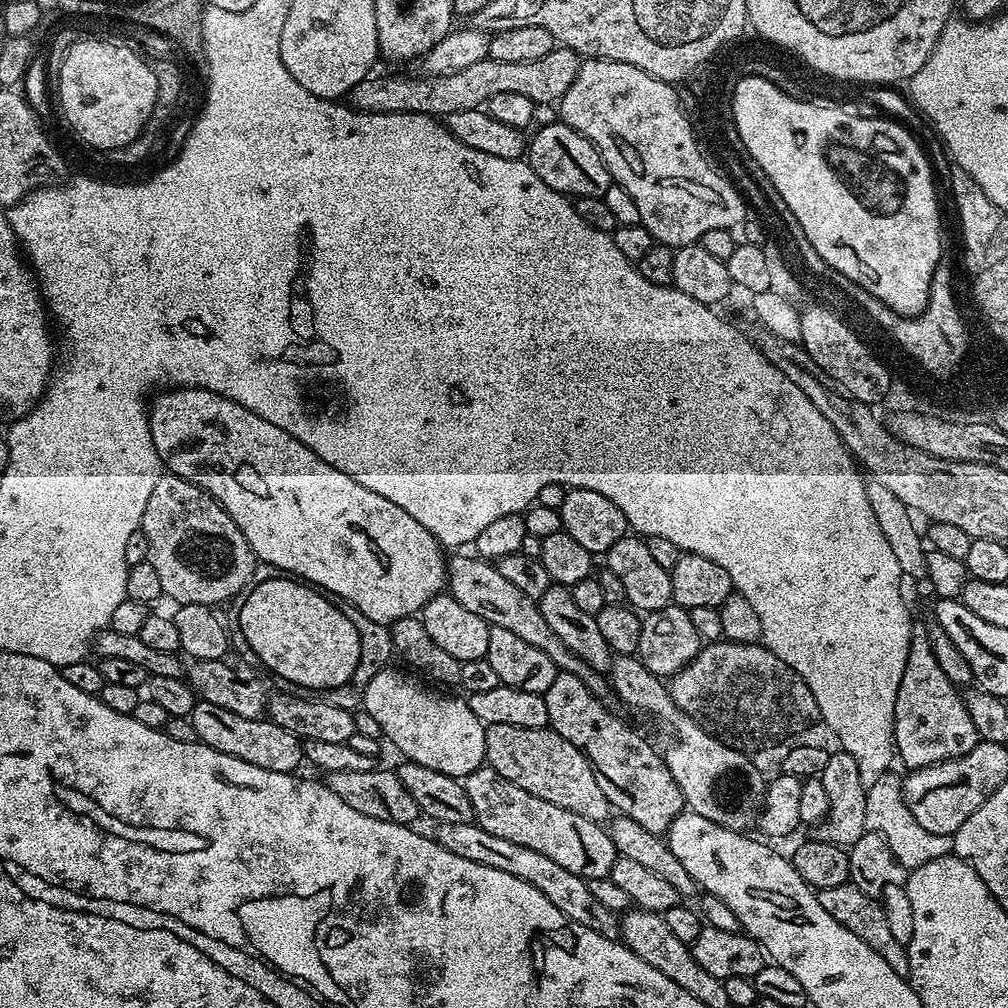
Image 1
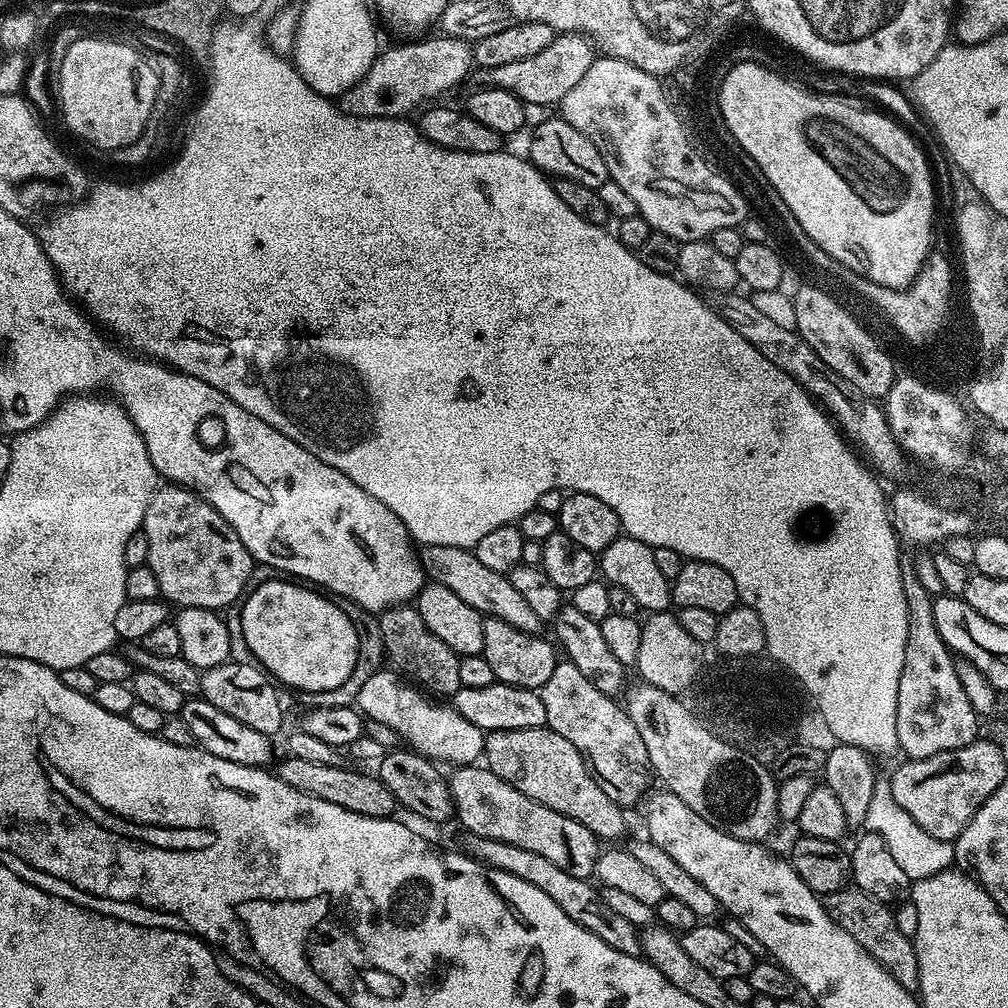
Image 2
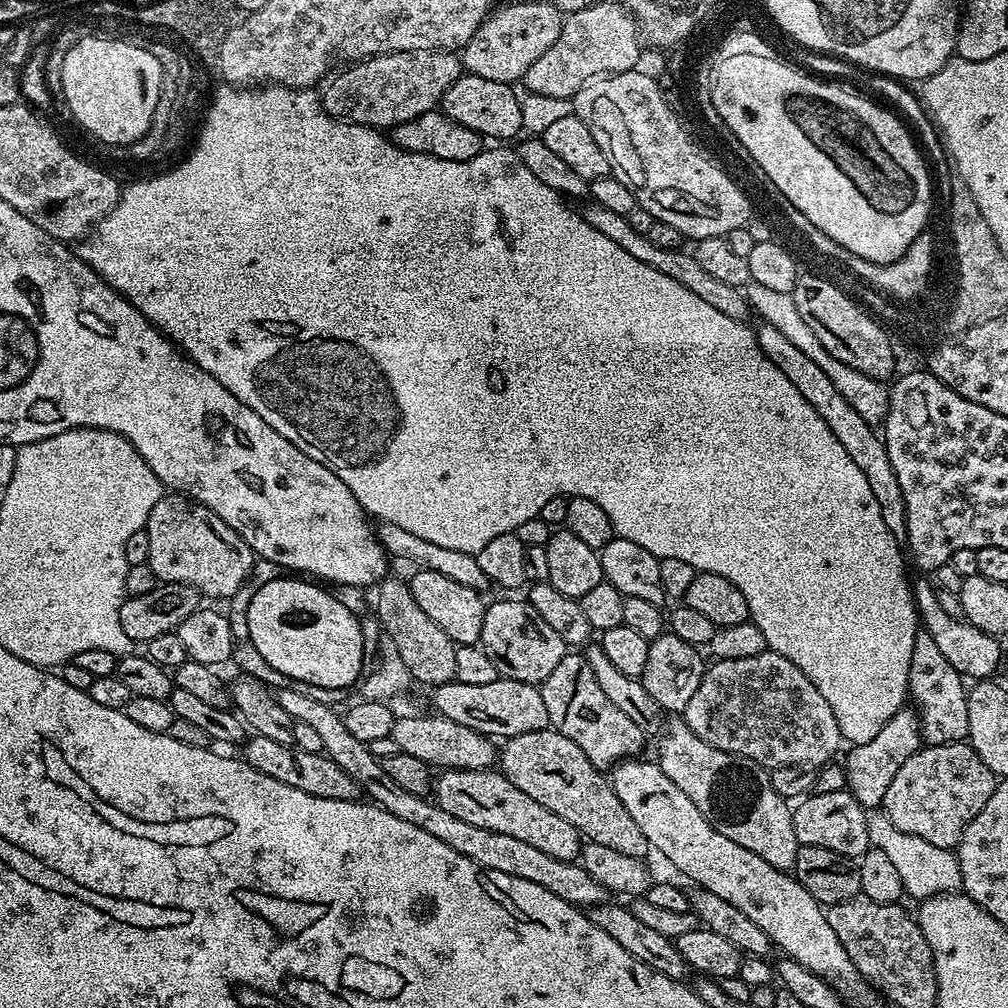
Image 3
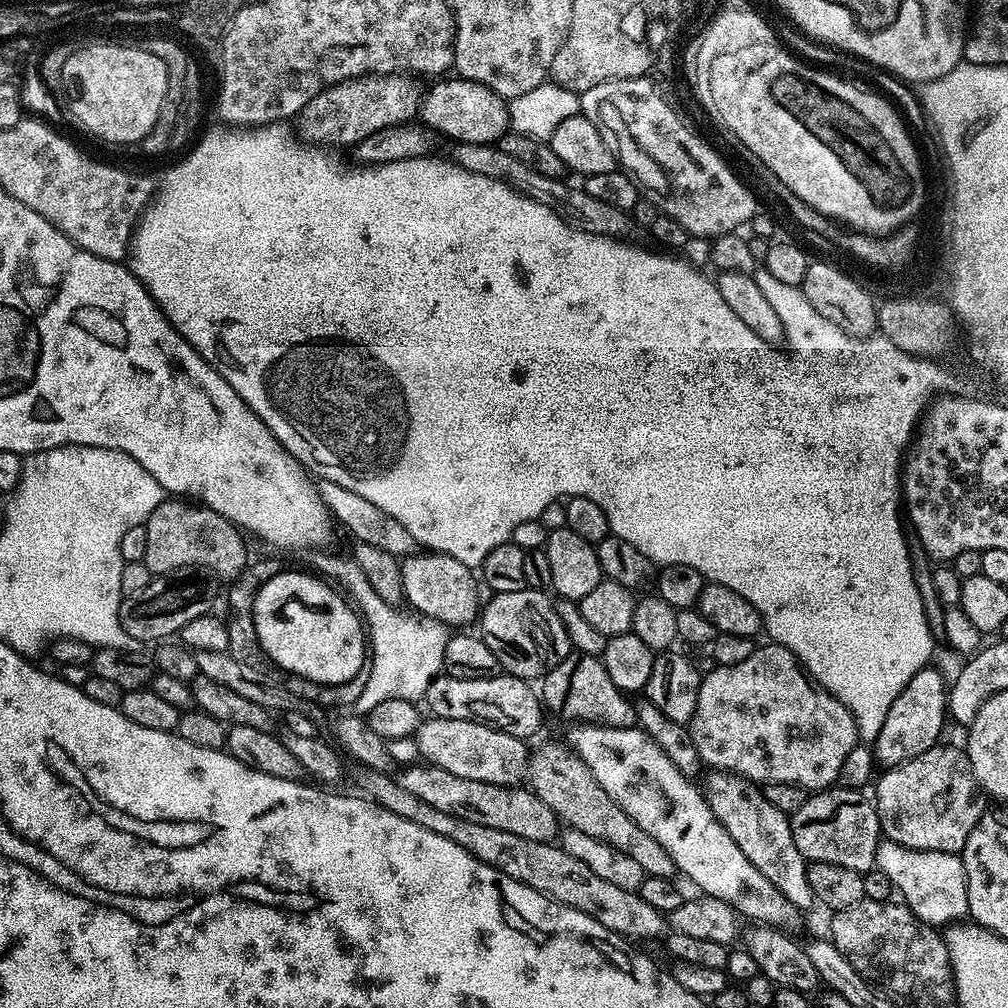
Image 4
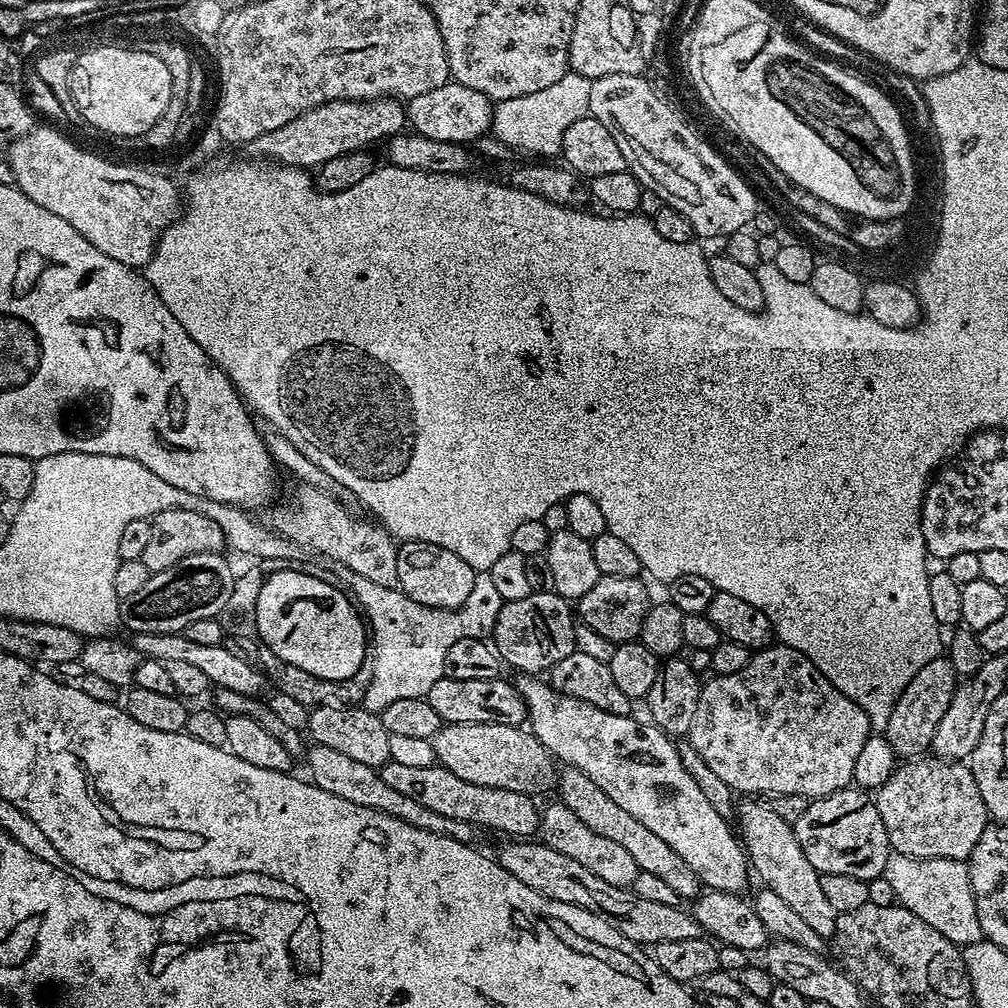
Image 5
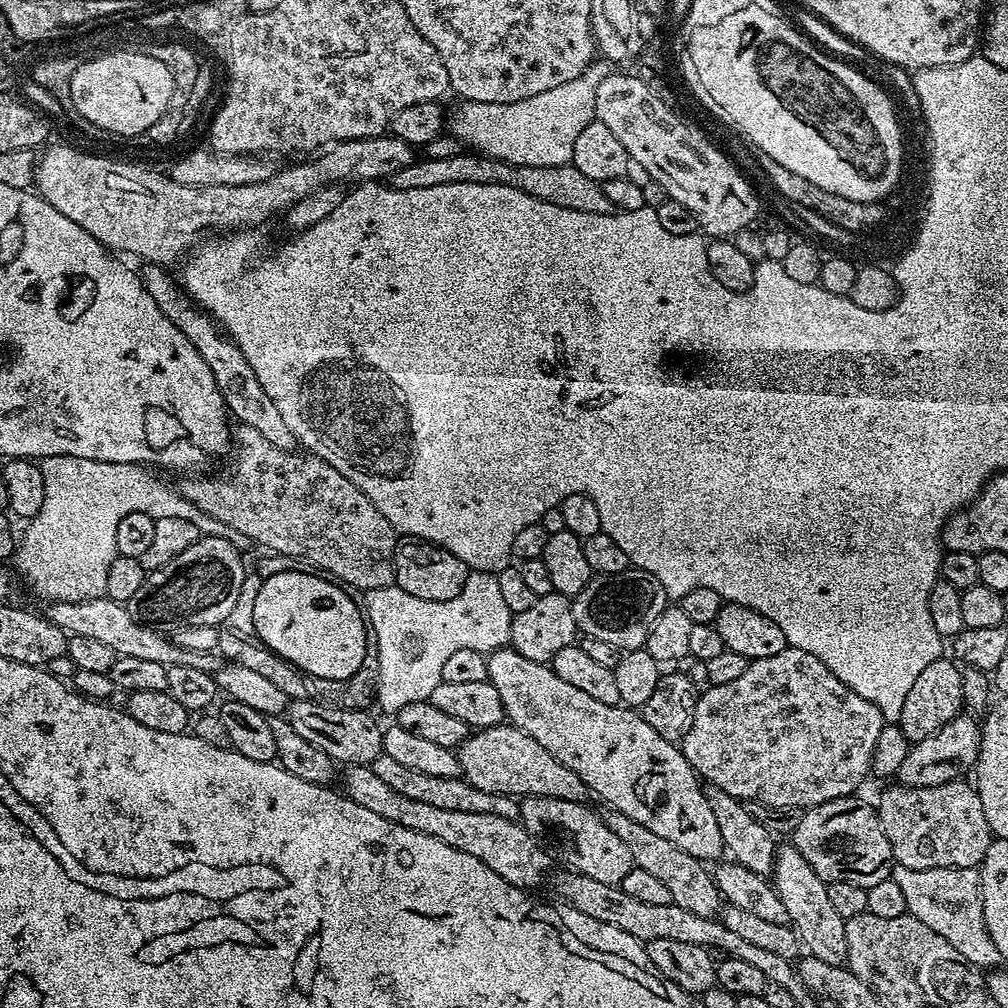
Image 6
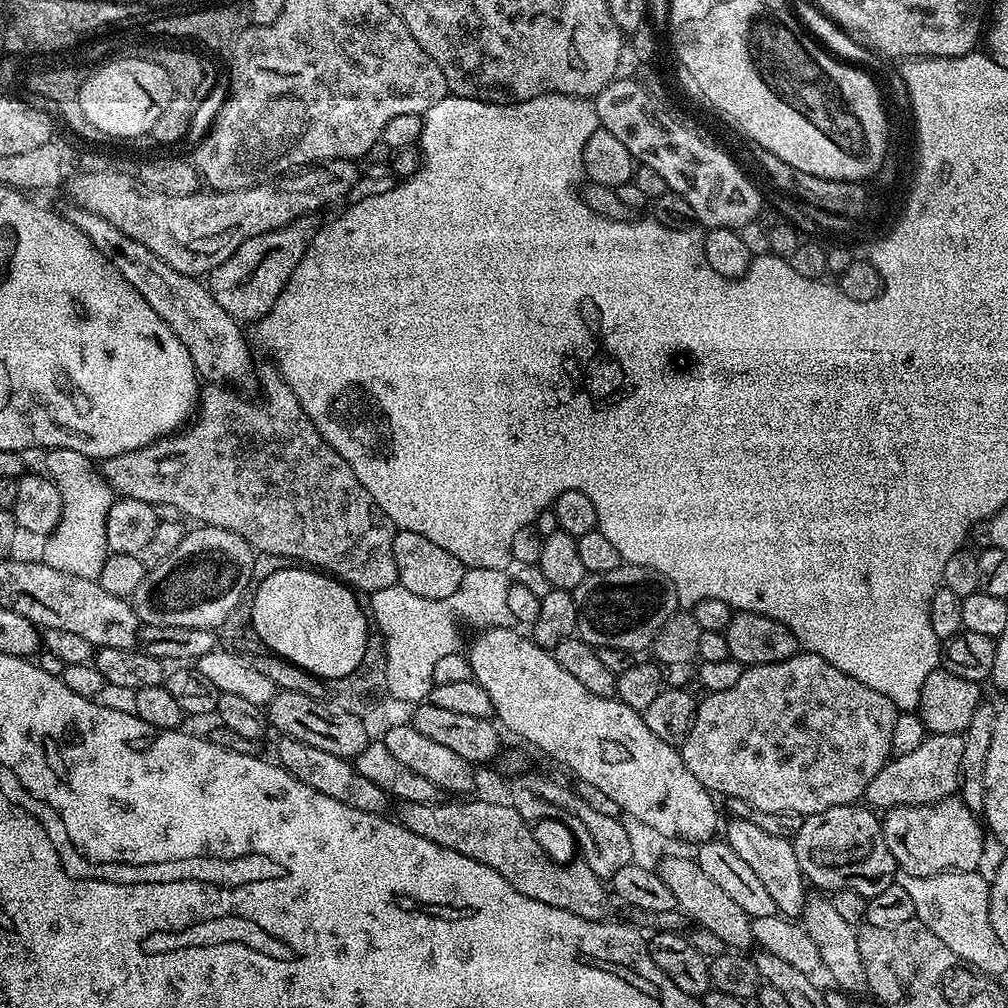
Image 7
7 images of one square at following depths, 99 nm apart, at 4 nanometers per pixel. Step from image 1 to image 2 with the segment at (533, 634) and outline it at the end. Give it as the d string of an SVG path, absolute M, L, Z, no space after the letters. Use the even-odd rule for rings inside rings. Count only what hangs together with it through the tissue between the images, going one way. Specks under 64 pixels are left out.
M425 544L419 549L420 565L424 567L425 577L431 583L446 586L446 590L454 590L462 602L468 606L474 606L485 617L493 616L499 620L510 622L512 626L523 632L536 632L538 621L534 610L530 610L529 604L510 586L507 575L498 570L488 569L483 562L478 562L475 551L471 548L459 548L458 546L438 546L437 544Z

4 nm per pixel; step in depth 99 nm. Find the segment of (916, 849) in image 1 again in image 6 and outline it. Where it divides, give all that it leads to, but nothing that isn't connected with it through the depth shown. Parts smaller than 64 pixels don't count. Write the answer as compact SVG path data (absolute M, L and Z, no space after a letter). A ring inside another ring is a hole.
M895 865L890 879L901 887L906 897L907 913L929 926L934 934L942 934L942 938L946 938L946 942L950 942L969 964L981 970L992 970L1001 963L998 946L994 946L994 938L990 938L982 914L979 868L910 870Z

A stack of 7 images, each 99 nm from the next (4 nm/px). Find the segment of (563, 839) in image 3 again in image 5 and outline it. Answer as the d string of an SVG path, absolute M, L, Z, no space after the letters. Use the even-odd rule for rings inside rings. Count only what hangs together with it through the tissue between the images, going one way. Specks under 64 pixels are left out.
M389 762L379 769L379 773L386 786L398 790L398 794L406 794L406 798L414 798L414 802L422 802L426 810L445 816L447 820L464 826L477 824L480 828L493 828L496 832L505 832L503 835L508 838L532 838L540 831L541 809L536 808L537 801L533 797L521 792L478 786L436 764L401 766L398 762Z

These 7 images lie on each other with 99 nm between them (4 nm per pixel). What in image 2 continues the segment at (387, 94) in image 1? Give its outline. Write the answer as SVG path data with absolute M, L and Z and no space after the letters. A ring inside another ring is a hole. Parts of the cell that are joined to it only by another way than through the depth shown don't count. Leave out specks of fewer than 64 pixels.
M565 32L553 35L550 46L546 46L546 50L538 50L538 54L530 54L530 58L487 69L487 83L494 88L510 90L525 104L556 106L562 98L566 98L566 94L570 94L570 90L574 90L574 86L578 86L578 82L582 82L586 70L590 70L596 59L597 49L588 36L579 32Z

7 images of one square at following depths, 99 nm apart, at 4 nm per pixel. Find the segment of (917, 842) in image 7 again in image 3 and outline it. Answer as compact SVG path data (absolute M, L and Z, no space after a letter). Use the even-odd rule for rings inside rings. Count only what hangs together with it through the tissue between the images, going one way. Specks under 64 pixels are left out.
M929 744L906 758L898 774L894 774L882 812L898 830L924 838L933 846L955 849L965 826L990 802L997 783L997 776L971 744Z

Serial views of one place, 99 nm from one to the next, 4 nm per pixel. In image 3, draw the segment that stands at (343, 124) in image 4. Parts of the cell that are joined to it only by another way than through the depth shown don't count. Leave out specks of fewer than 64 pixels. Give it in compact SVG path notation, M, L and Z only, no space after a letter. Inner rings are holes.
M406 51L371 56L349 65L322 92L324 108L340 120L381 130L433 111L446 90L463 73L463 63L453 52Z

